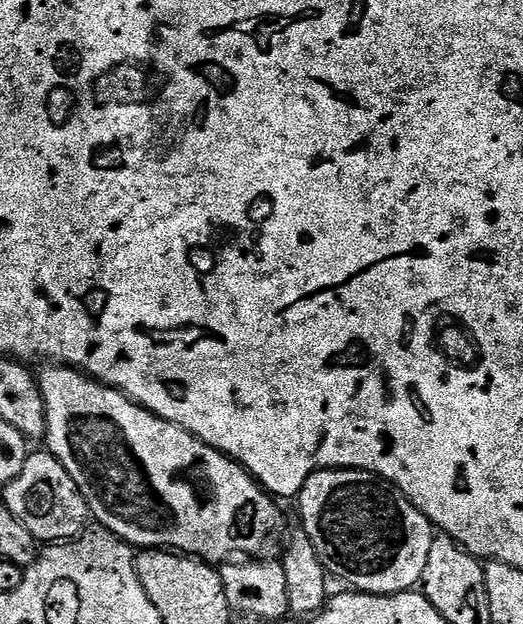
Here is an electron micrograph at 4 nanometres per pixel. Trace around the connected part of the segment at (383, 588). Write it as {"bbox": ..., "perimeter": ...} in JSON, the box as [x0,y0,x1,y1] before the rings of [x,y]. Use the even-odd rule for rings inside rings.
{"bbox":[297,469,435,594],"perimeter":[[[321,469],[313,472],[305,481],[297,496],[301,528],[311,539],[333,576],[349,583],[356,592],[371,594],[395,594],[410,592],[423,579],[431,552],[435,527],[429,517],[423,515],[398,488],[371,472],[361,469]]]}

